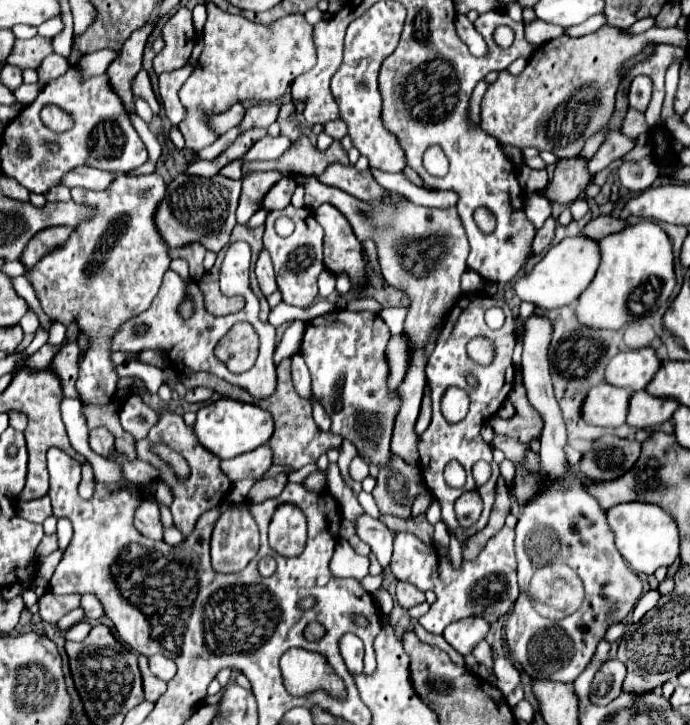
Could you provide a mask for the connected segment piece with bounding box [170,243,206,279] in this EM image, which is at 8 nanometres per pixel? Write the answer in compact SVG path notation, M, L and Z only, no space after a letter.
M188 243L180 249L170 249L170 257L182 257L190 263L190 275L194 279L200 279L204 275L204 267L202 267L204 253L206 253L206 249L202 243Z

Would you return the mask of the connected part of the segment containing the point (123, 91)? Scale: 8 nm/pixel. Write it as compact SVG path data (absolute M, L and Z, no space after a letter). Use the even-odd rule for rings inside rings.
M146 23L142 29L134 31L134 35L124 43L122 55L108 67L108 77L112 79L112 89L124 101L128 113L136 113L134 109L134 93L132 93L132 79L142 69L142 51L146 39L152 31L152 23Z

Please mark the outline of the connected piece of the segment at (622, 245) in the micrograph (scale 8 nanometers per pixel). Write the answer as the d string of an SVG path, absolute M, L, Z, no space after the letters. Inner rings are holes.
M652 219L628 225L624 231L600 241L602 261L596 279L580 295L576 315L580 323L600 329L620 329L634 319L642 319L668 303L674 287L674 249L666 231Z

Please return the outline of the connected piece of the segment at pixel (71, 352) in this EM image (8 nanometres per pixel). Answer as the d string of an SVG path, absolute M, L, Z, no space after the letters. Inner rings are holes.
M70 323L68 331L66 331L68 343L56 353L56 357L50 363L50 367L56 371L56 375L62 381L64 397L72 397L72 399L80 399L76 393L76 379L78 379L78 371L80 371L78 369L80 349L76 345L76 335L78 335L78 325Z

